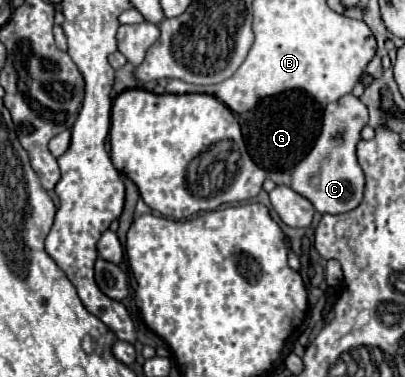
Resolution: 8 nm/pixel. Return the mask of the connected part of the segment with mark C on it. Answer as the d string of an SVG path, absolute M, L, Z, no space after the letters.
M352 93L326 105L320 137L316 139L312 151L292 169L292 183L290 183L290 187L298 195L306 197L318 213L340 215L360 205L364 191L364 171L356 159L356 145L360 141L360 131L366 123L368 123L368 109Z

